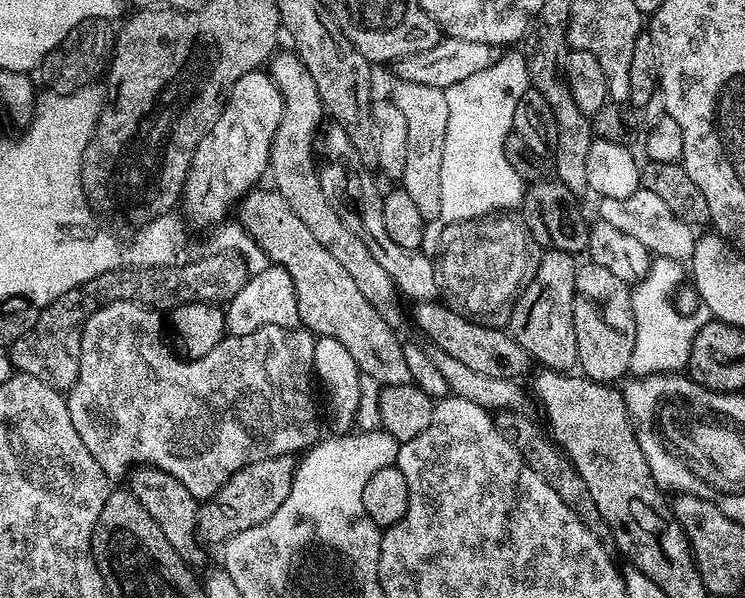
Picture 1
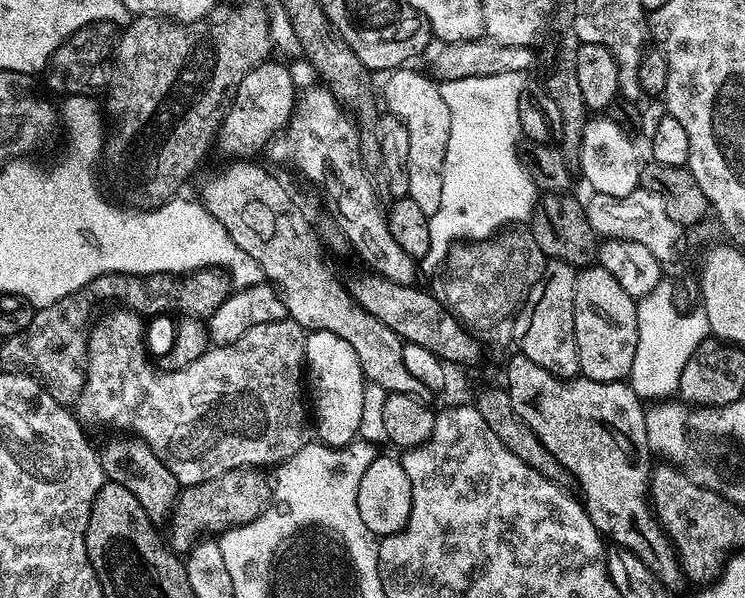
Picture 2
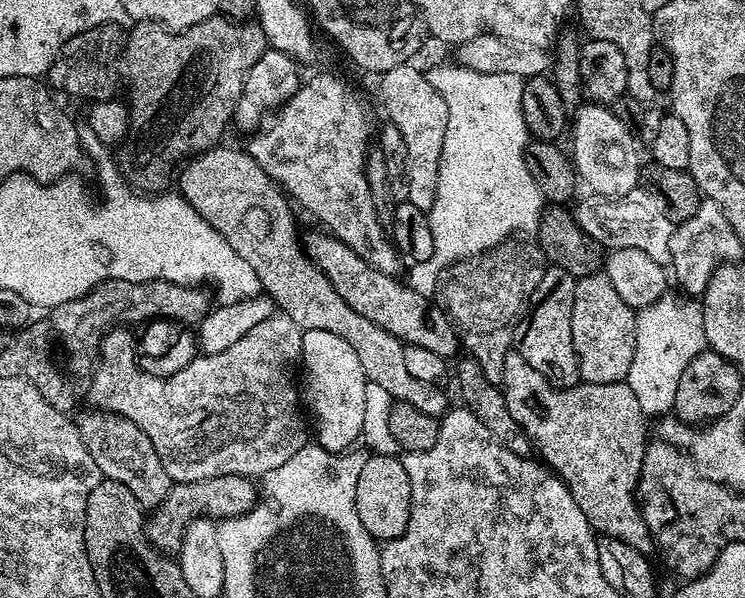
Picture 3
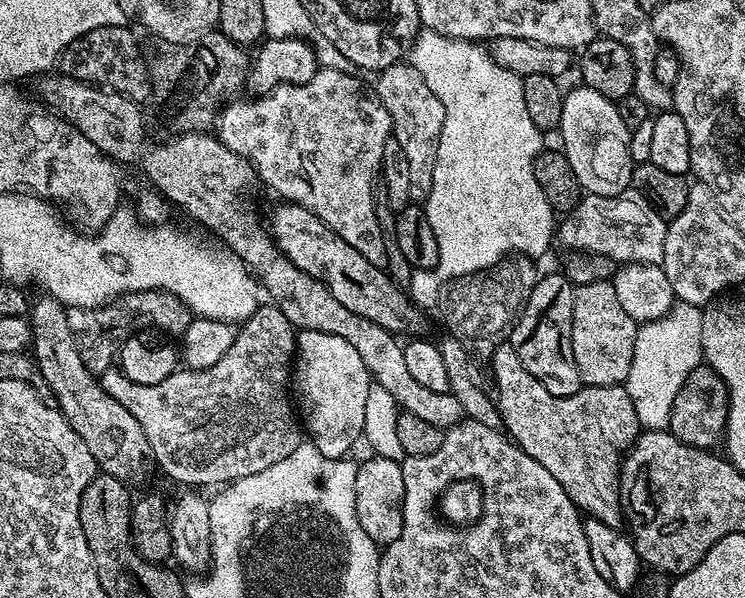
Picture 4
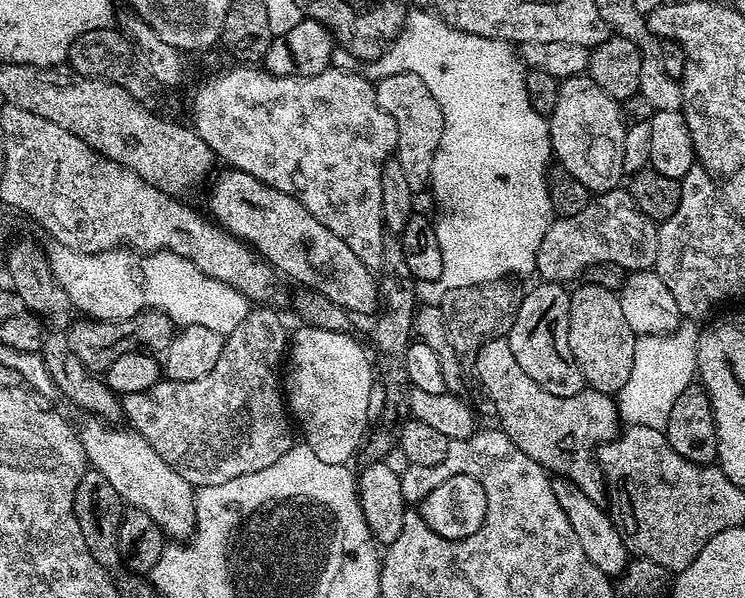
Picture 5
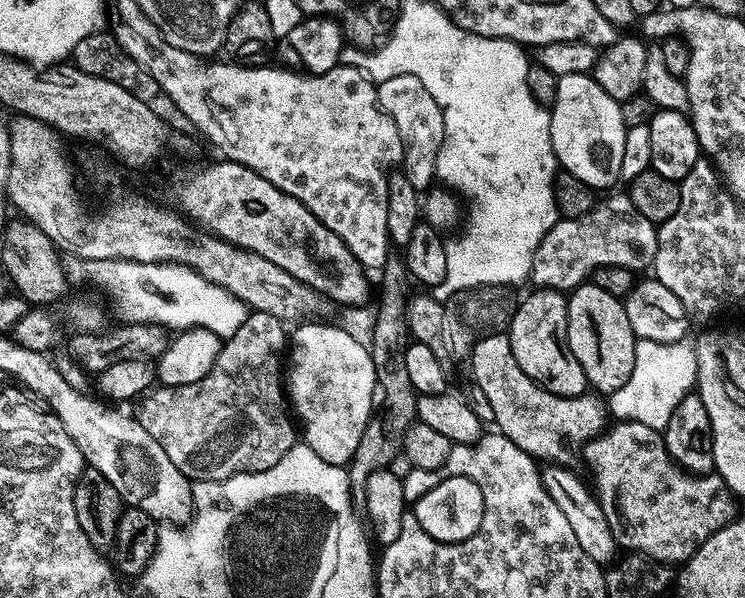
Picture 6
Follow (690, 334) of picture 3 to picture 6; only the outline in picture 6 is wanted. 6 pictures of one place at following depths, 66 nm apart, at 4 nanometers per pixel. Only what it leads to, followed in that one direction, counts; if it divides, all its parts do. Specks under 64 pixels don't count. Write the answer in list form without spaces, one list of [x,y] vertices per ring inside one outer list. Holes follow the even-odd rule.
[[[681,342],[679,344],[650,344],[641,343],[636,349],[636,357],[634,358],[634,370],[630,374],[630,378],[626,382],[626,386],[622,386],[618,391],[611,393],[612,408],[610,404],[610,412],[616,415],[617,421],[633,420],[642,426],[650,426],[657,430],[663,430],[670,422],[670,414],[674,414],[674,410],[678,402],[682,402],[684,396],[689,395],[693,391],[696,382],[696,349],[691,343]]]

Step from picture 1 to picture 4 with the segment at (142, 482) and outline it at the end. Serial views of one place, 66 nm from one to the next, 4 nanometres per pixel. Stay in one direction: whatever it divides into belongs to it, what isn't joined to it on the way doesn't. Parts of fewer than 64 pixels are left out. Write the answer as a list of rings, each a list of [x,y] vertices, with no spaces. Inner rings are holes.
[[[47,294],[37,295],[37,300],[33,299],[30,304],[30,323],[32,326],[32,342],[30,345],[31,355],[36,361],[36,370],[40,377],[44,379],[44,385],[49,392],[56,396],[56,407],[64,416],[66,422],[86,442],[86,450],[94,454],[97,469],[105,476],[113,476],[125,482],[133,482],[142,477],[152,464],[152,447],[149,439],[146,438],[145,431],[139,425],[137,418],[131,414],[130,410],[118,398],[110,398],[106,390],[100,385],[97,373],[89,370],[86,362],[82,362],[80,351],[76,345],[76,336],[68,325],[68,314],[63,304],[59,304],[53,296]]]

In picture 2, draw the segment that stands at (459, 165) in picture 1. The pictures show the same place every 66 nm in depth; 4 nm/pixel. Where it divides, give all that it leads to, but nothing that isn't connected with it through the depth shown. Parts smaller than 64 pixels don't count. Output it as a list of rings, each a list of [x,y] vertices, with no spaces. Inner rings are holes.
[[[507,72],[493,76],[479,76],[465,80],[449,80],[440,93],[450,110],[450,142],[446,142],[446,162],[442,170],[442,206],[438,214],[429,216],[428,225],[433,234],[435,251],[439,255],[448,252],[449,244],[463,236],[472,240],[484,240],[494,236],[505,226],[516,226],[519,220],[527,221],[538,203],[538,189],[522,170],[522,162],[516,157],[516,146],[522,139],[518,118],[518,98],[526,83],[525,73]]]

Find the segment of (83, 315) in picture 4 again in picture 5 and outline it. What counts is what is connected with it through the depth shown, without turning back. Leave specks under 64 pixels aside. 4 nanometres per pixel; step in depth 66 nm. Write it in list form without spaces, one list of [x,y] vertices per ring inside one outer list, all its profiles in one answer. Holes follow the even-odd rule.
[[[149,310],[140,312],[128,320],[114,320],[111,322],[97,322],[91,318],[80,318],[80,321],[73,326],[70,331],[70,339],[72,342],[72,351],[78,354],[78,358],[90,371],[100,374],[111,366],[116,358],[122,354],[133,351],[137,346],[147,346],[153,353],[162,354],[170,346],[170,342],[174,342],[176,333],[178,331],[177,325],[172,323],[172,320],[164,312]]]

